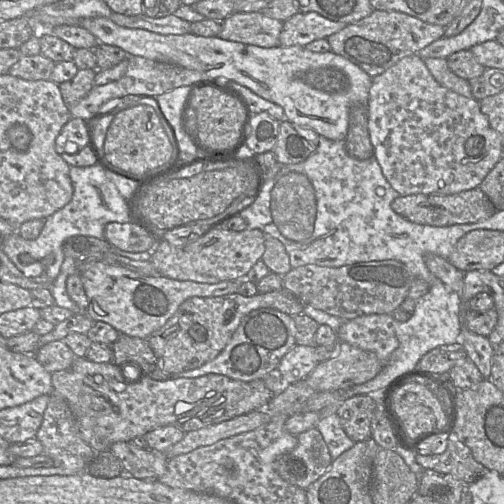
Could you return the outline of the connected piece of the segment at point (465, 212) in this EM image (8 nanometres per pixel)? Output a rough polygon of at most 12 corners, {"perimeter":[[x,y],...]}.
{"perimeter":[[479,187],[450,195],[400,195],[394,212],[437,227],[496,212]]}

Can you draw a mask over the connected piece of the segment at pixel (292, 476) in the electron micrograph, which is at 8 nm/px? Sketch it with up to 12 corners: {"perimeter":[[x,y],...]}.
{"perimeter":[[316,427],[297,435],[296,447],[273,468],[306,490],[332,459]]}

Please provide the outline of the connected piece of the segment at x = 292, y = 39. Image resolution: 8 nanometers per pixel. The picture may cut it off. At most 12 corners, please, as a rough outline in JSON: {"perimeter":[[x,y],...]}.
{"perimeter":[[298,12],[283,22],[280,45],[327,39],[347,24],[317,12]]}

